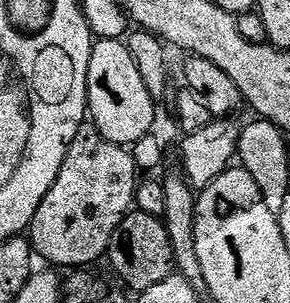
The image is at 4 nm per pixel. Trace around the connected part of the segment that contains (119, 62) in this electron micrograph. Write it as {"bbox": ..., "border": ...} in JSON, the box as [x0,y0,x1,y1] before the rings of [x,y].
{"bbox":[87,38,156,147],"border":[[[105,38],[96,41],[91,47],[89,56],[89,76],[87,77],[87,108],[93,125],[99,129],[101,136],[118,146],[132,147],[137,140],[152,133],[151,125],[155,122],[156,99],[149,96],[149,88],[145,88],[145,80],[141,80],[141,72],[137,72],[137,64],[129,52],[126,41],[117,38]]]}

